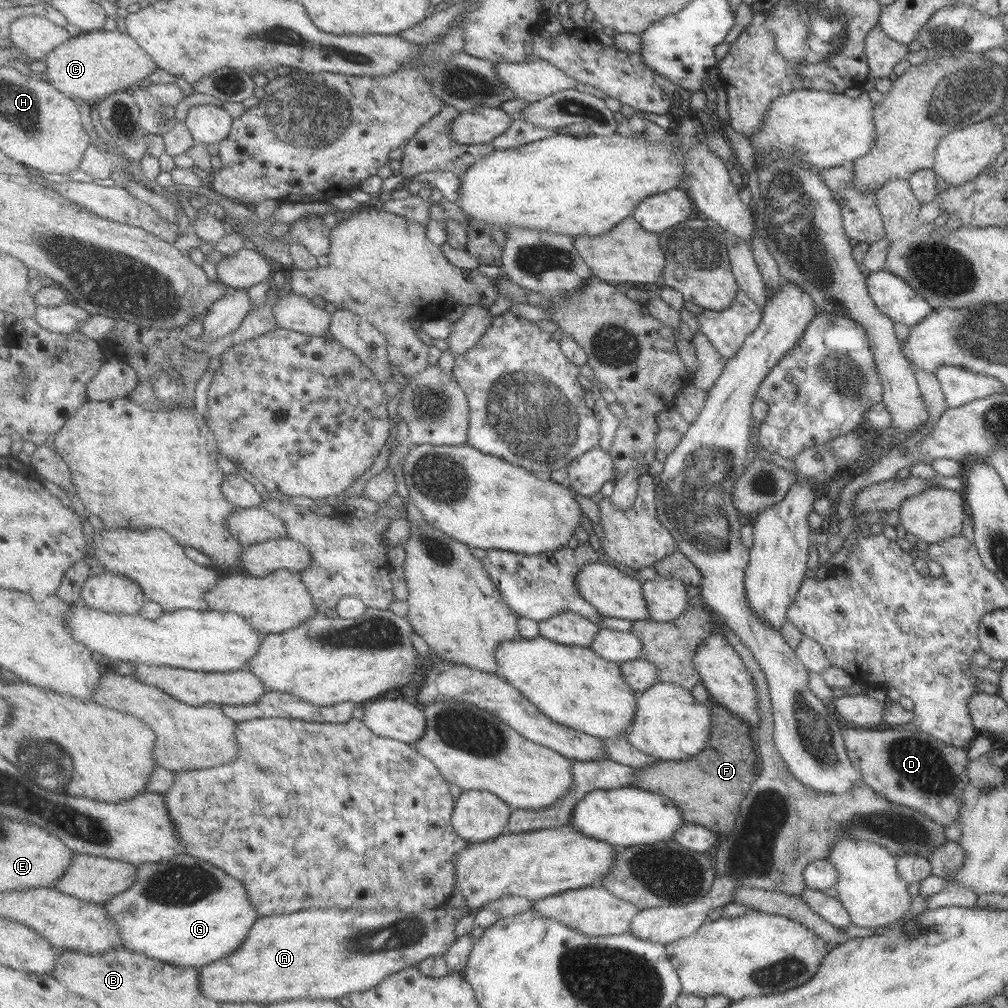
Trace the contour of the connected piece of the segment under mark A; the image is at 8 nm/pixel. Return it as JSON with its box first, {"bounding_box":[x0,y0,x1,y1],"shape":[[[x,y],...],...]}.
{"bounding_box":[201,906,460,1002],"shape":[[[443,906],[425,910],[418,914],[401,909],[389,910],[300,910],[293,914],[279,914],[259,917],[251,927],[247,940],[229,958],[221,958],[211,966],[201,968],[201,990],[207,998],[219,1002],[271,1002],[285,1000],[333,1000],[346,994],[375,988],[392,974],[407,967],[416,967],[427,957],[445,954],[459,938],[456,926],[460,918],[455,918]]]}

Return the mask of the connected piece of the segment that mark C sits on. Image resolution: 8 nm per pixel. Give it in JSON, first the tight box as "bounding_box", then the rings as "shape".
{"bounding_box":[45,29,157,106],"shape":[[[102,29],[81,32],[70,42],[59,46],[45,59],[47,82],[63,94],[96,106],[111,94],[132,91],[157,71],[155,60],[126,31]]]}

